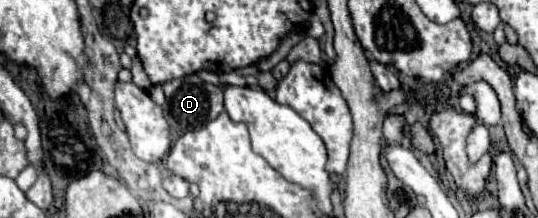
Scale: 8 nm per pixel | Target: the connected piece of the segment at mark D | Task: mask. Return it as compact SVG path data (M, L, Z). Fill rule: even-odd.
M188 74L170 82L162 84L164 94L166 94L166 102L162 106L164 118L168 120L170 128L176 132L188 132L188 130L196 130L202 128L204 124L208 124L210 120L214 120L222 110L224 110L224 102L222 102L222 88L214 86L214 84L206 84L202 82L196 74Z

